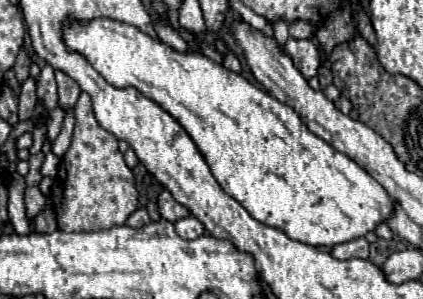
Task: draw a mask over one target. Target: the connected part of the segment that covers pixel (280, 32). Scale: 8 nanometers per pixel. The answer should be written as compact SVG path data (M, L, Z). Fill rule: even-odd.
M286 21L274 23L274 39L276 39L278 47L282 49L284 43L286 43L286 39L288 39L288 23L286 23Z

